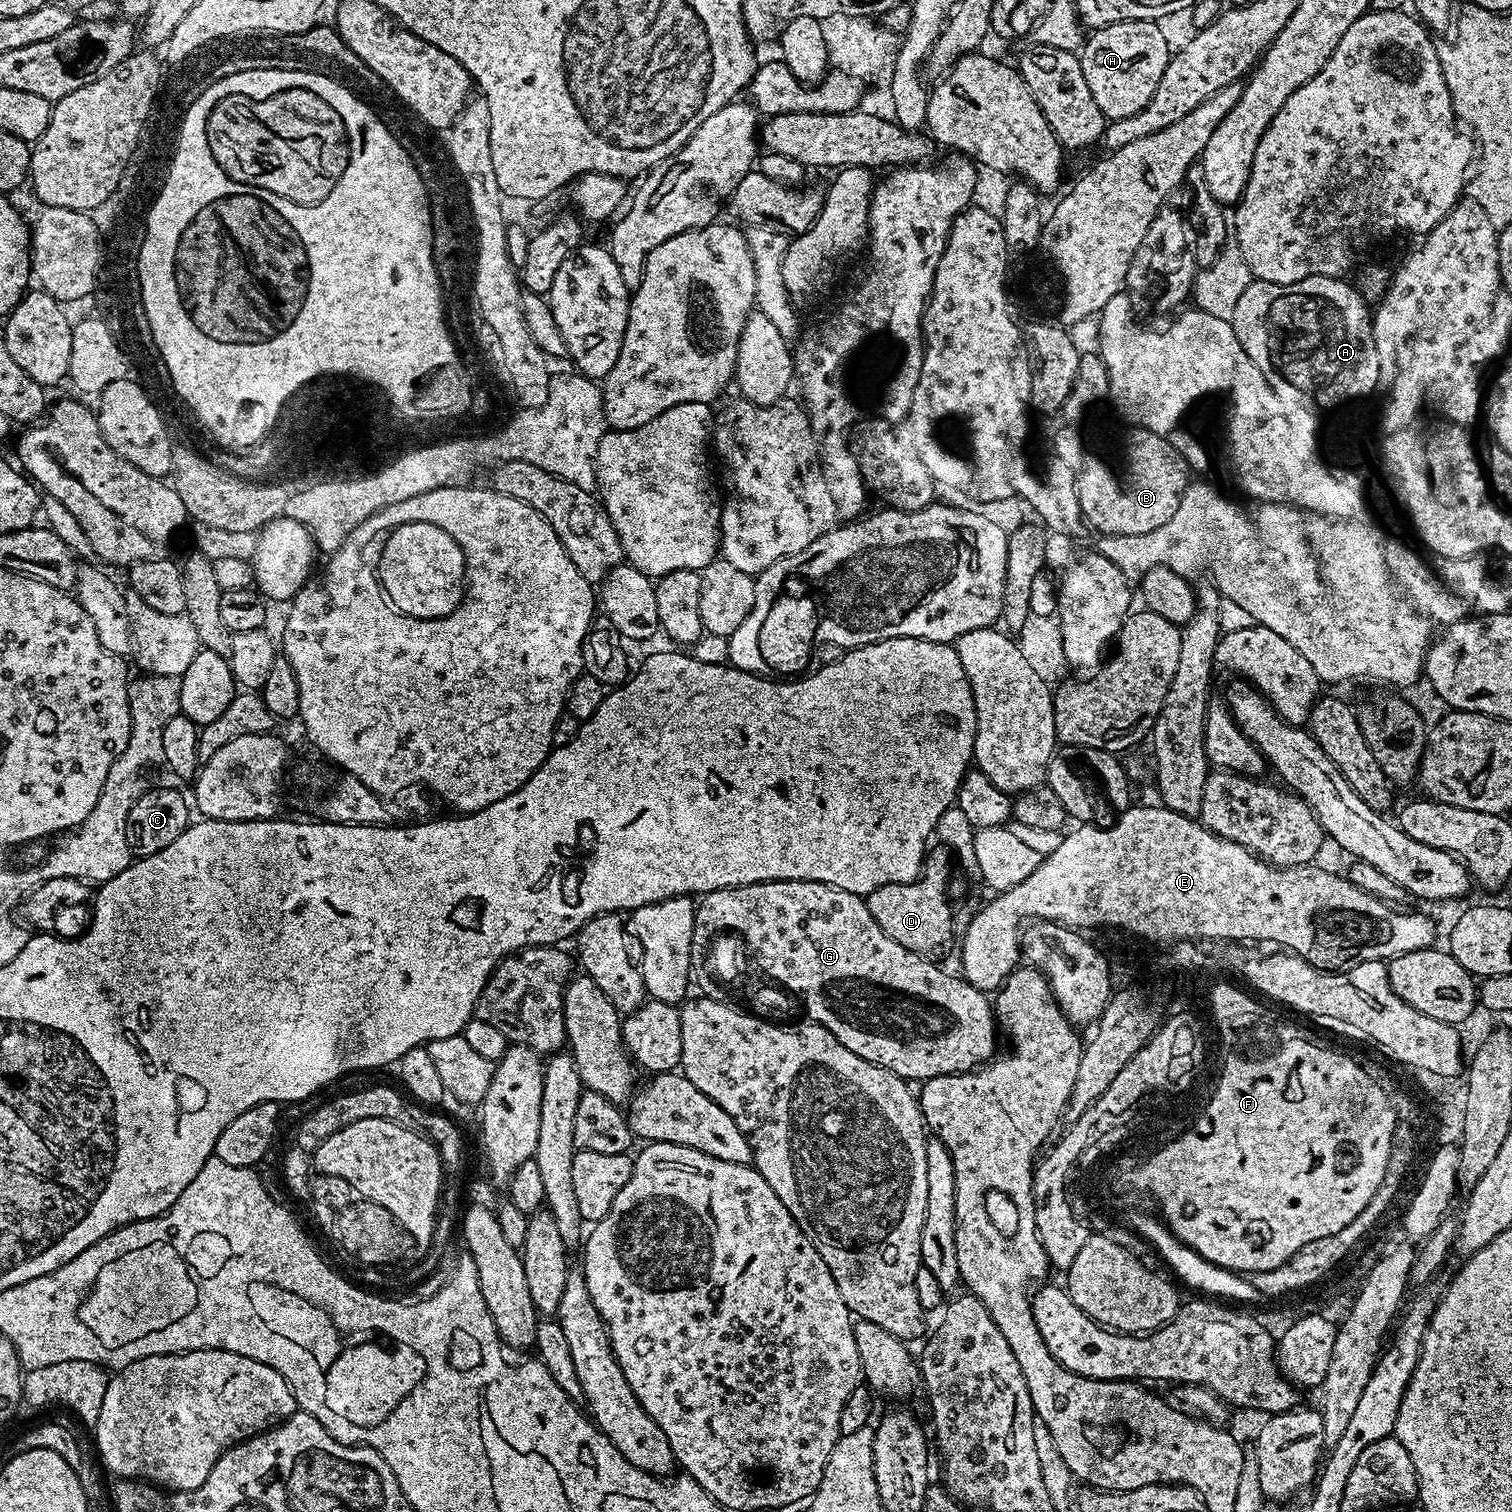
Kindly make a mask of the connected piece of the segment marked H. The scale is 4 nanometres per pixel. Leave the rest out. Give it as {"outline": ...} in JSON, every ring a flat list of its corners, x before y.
{"outline":[[1155,20,1122,21,1097,28,1085,39,1078,55,1086,86,1090,86,1090,94,1108,122,1130,118,1152,101,1170,59]]}

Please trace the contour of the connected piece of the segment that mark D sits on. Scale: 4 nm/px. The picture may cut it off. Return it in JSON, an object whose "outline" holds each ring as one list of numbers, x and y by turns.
{"outline":[[936,842,929,847,925,858,924,866,919,876,909,884,887,884,878,886,867,896,866,903,874,922,898,946,906,946,919,956,929,958,940,958,948,952,948,947,954,944,952,932,952,909,953,905,948,904,948,879,952,876,954,868,954,856,948,845]]}

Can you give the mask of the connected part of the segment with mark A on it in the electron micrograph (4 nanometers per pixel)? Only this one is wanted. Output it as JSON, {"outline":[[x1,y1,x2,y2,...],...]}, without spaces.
{"outline":[[1311,276,1293,284,1253,279,1238,299,1231,321,1238,342,1242,342,1242,350,1250,354,1273,390,1295,407,1305,410,1336,408,1351,400,1364,400,1376,387,1381,387,1378,350,1374,346,1372,329,1373,313,1359,287,1352,285,1351,288,1348,282,1339,276]]}

